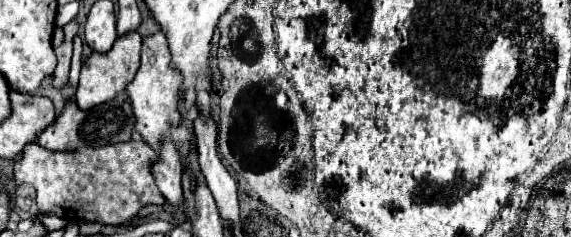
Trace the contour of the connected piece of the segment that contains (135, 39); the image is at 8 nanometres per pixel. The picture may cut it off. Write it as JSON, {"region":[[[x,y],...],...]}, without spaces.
{"region":[[[129,31],[121,37],[117,37],[115,45],[107,53],[91,53],[87,61],[83,61],[81,67],[81,79],[77,87],[77,105],[81,109],[91,109],[95,105],[111,101],[117,93],[123,93],[125,87],[133,81],[133,75],[137,73],[137,67],[141,63],[141,35],[137,31]]]}

